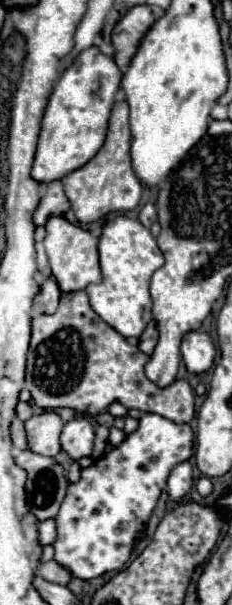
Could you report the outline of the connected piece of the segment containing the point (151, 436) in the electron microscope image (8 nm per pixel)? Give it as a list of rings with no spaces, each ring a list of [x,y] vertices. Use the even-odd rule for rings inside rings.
[[[144,414],[140,418],[140,426],[136,432],[128,434],[128,438],[120,446],[98,458],[92,466],[82,468],[78,482],[68,482],[66,498],[56,516],[58,538],[52,544],[54,560],[60,566],[68,568],[70,574],[80,580],[92,580],[106,572],[120,570],[124,562],[130,558],[134,540],[140,534],[142,526],[148,522],[156,506],[156,500],[160,498],[160,492],[166,486],[170,470],[178,462],[188,460],[190,454],[192,454],[192,430],[188,424],[178,424],[158,414]]]

